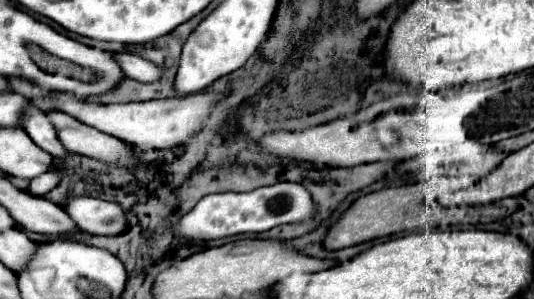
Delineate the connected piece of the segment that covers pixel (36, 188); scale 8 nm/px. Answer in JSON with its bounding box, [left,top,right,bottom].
[30,169,62,195]

